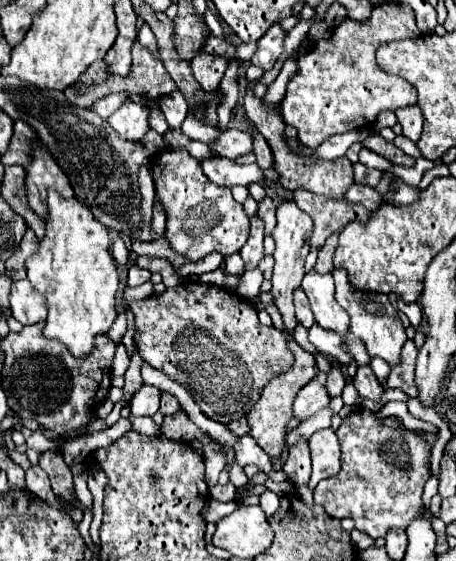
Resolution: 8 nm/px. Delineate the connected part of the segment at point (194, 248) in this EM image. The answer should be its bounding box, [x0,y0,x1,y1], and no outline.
[151,149,249,263]

